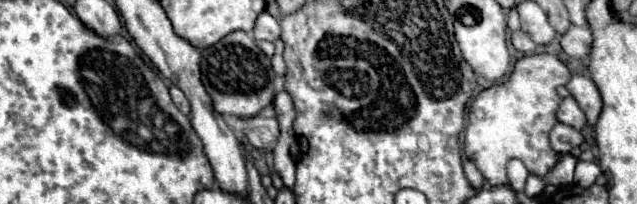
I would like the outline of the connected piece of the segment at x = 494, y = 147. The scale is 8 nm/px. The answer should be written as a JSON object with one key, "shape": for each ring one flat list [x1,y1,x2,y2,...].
{"shape":[[551,53,521,57,507,83,483,89,469,109,469,125,465,131,465,155,477,165,483,177,493,185,509,183,507,163,521,159,533,175,545,175,557,165,557,153,549,145,549,131,557,123,555,111,561,103,557,87,571,79,571,71]]}

